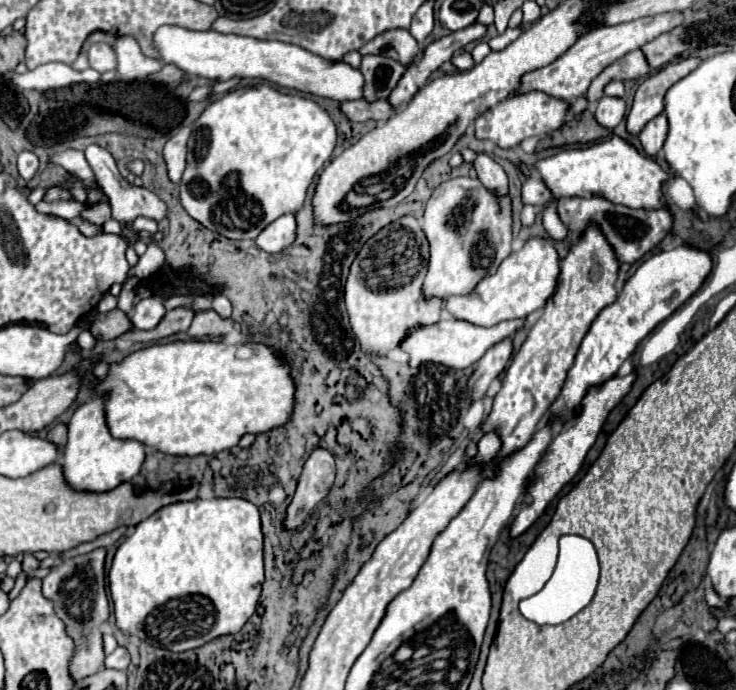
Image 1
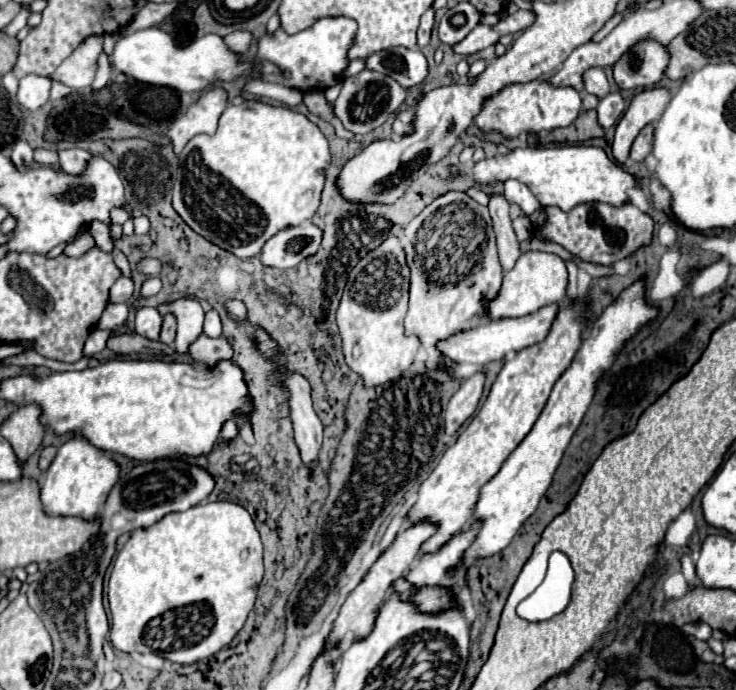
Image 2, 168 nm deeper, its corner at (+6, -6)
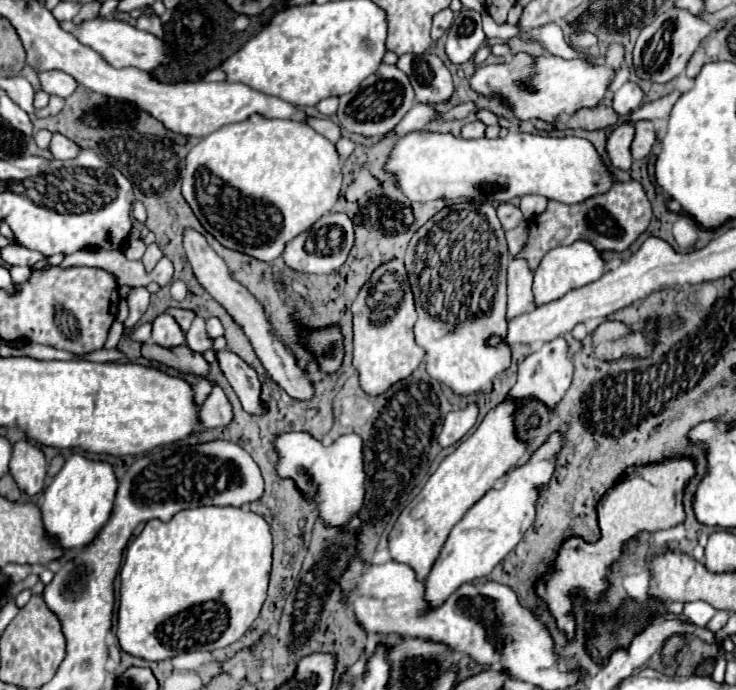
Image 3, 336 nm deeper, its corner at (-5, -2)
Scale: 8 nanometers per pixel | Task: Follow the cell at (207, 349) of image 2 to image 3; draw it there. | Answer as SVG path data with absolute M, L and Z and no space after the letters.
M218 350L216 360L222 374L228 378L230 386L238 394L244 410L250 414L262 414L264 406L260 402L260 380L256 372L242 358L228 350Z

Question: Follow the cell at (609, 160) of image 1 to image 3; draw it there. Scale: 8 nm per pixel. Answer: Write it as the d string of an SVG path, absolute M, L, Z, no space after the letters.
M410 132L402 136L386 162L386 170L398 176L400 188L414 202L430 202L436 198L460 198L468 202L490 202L494 206L502 202L510 202L512 198L520 198L524 194L542 194L548 200L578 204L596 194L604 194L616 182L614 174L598 154L592 142L584 138L542 138L532 134L514 134L510 132L506 138L478 138L464 140L452 134L422 134Z

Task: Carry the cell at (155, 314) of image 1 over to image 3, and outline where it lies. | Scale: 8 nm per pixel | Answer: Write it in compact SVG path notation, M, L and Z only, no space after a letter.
M160 314L152 322L152 340L164 348L184 344L184 334L170 314Z

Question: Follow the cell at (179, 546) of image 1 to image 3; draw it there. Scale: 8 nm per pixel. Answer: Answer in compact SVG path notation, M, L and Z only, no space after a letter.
M238 506L180 510L170 522L150 520L126 548L120 570L118 640L124 652L144 660L166 660L180 652L212 652L236 642L258 618L266 600L273 538L268 522Z

